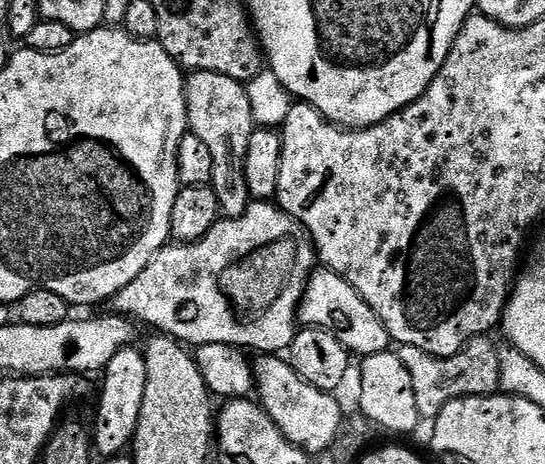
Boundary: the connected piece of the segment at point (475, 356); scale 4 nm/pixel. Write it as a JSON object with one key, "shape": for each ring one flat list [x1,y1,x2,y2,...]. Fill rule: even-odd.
{"shape":[[492,336,472,337,458,353,450,357,436,357,427,351,419,351,419,347,410,345,397,345,395,352,399,359,403,359,403,367,411,374,411,387,415,387,415,407,419,407,419,415,423,419,432,419,451,403,460,397,487,397,496,394,501,387,499,375,498,342,492,341]]}

